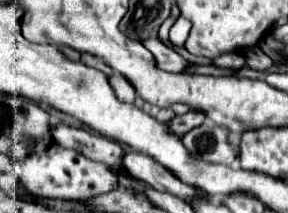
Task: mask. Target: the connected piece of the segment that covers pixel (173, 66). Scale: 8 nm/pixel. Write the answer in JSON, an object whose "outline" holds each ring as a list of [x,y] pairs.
{"outline":[[[145,38],[143,46],[153,54],[157,68],[165,70],[165,72],[181,72],[183,68],[187,68],[187,60],[183,60],[175,50],[167,48],[159,38]]]}

